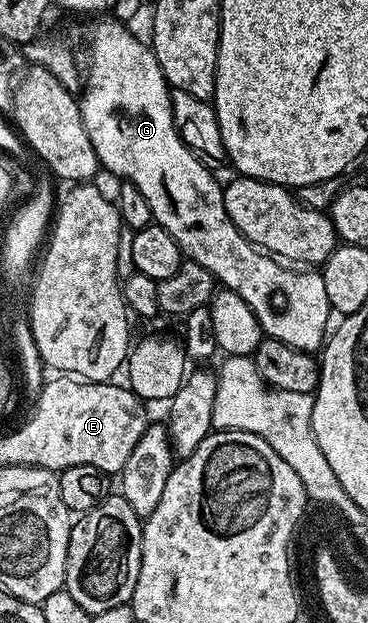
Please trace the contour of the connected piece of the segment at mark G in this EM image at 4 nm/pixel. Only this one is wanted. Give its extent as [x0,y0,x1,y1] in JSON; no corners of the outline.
[79,17,333,352]

